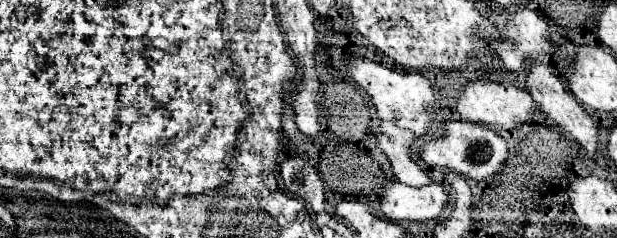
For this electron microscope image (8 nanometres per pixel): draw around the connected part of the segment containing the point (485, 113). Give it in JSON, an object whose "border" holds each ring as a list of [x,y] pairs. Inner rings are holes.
{"border":[[[477,78],[465,84],[461,96],[457,96],[455,108],[461,114],[461,118],[467,122],[493,126],[497,130],[513,130],[529,120],[529,116],[535,112],[535,102],[527,92],[519,90],[511,82],[489,82],[489,80]],[[477,112],[479,112],[479,118],[477,118]]]}

